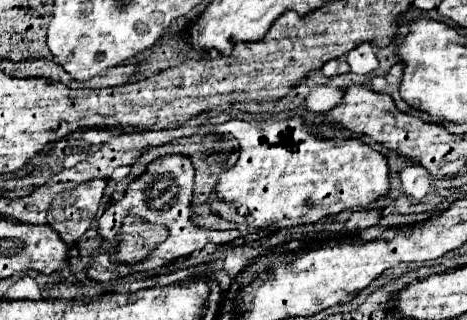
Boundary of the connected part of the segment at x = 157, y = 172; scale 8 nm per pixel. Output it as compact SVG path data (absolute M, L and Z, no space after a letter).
M163 156L157 158L153 164L149 164L147 172L143 176L139 176L137 180L133 180L125 192L125 196L111 204L103 216L99 220L123 220L125 216L133 214L137 218L143 218L147 222L153 224L163 224L169 228L169 238L159 244L155 250L151 250L149 256L145 256L141 262L137 264L99 264L99 258L93 258L87 266L85 266L85 274L89 280L95 282L109 282L115 280L117 274L119 278L125 278L133 272L149 272L155 268L161 268L165 264L171 264L179 258L187 258L189 254L193 254L195 250L203 250L207 244L217 244L217 246L225 246L231 244L235 238L241 236L241 232L237 230L227 230L227 232L217 232L217 230L205 230L205 228L197 228L191 222L191 198L193 198L193 164L187 156Z

